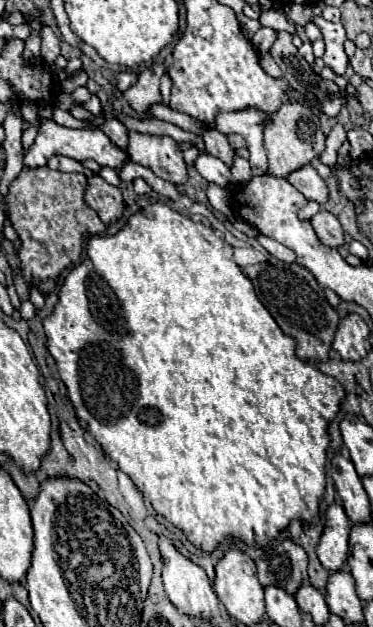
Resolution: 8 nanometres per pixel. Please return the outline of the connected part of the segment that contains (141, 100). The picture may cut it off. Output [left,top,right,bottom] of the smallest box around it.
[123,62,167,114]

